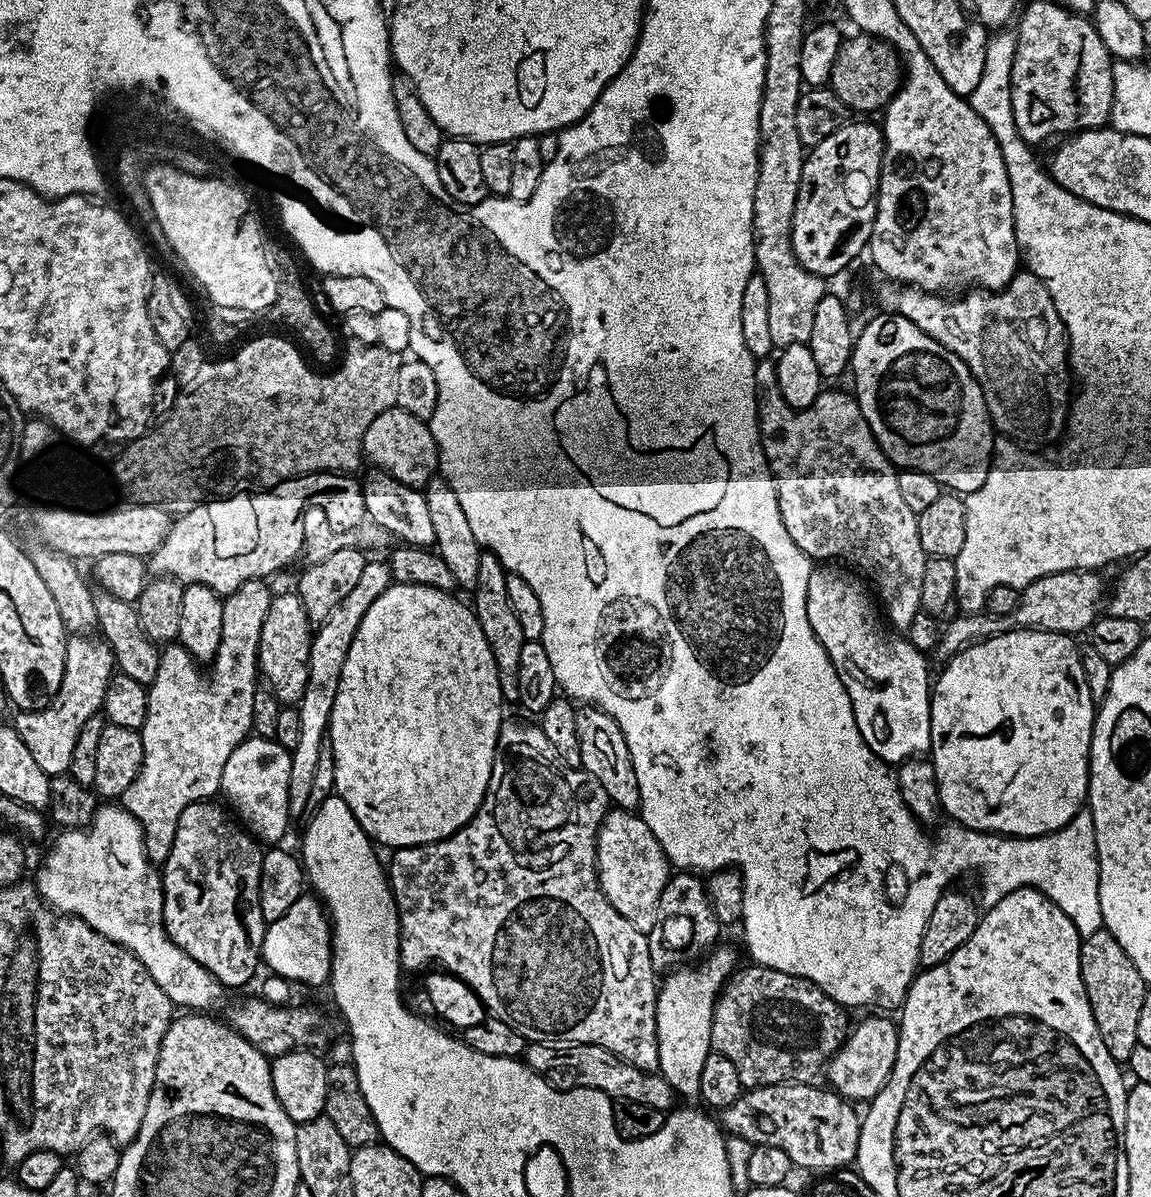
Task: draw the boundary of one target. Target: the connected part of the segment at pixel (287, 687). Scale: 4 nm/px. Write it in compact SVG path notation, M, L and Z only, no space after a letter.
M288 590L281 596L273 595L270 610L266 610L266 622L262 622L256 663L267 690L273 693L281 705L299 705L302 690L306 690L312 633L306 610L295 591Z

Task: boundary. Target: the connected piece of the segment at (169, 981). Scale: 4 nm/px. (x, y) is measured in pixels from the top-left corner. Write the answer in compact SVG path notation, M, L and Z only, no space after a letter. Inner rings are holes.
M123 806L116 808L97 807L96 814L92 819L92 823L85 828L73 828L65 848L56 848L52 852L52 856L48 856L44 860L44 865L36 872L34 883L40 896L51 907L55 908L61 914L76 916L79 920L85 920L87 924L94 930L98 930L98 934L102 934L106 938L110 938L116 944L121 944L126 950L130 950L138 958L138 962L142 962L142 966L146 966L146 970L150 974L150 978L154 978L154 982L158 982L158 986L162 986L162 994L166 994L166 998L172 1000L173 1005L182 1007L184 1010L208 1010L211 1004L216 1004L226 995L226 989L223 984L219 984L214 974L210 974L210 970L206 970L202 966L198 966L198 962L194 962L194 958L190 958L190 954L186 954L186 950L182 950L178 946L174 946L174 942L166 934L164 929L164 919L162 918L162 906L164 905L164 885L162 876L154 867L151 860L148 859L146 850L144 849L144 832L140 828L140 823L135 820Z

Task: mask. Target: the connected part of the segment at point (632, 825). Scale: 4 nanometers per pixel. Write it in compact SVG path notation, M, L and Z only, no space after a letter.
M609 807L604 815L604 820L600 823L600 829L596 835L596 877L600 880L600 889L602 894L634 926L634 930L647 934L654 930L654 918L658 918L658 898L662 898L662 890L666 886L670 875L670 865L668 857L664 855L662 846L658 838L646 826L646 822L635 811L626 808Z

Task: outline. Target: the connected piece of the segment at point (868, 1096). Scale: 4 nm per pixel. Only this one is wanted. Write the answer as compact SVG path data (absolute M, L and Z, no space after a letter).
M868 1016L860 1025L853 1027L844 1037L844 1045L832 1056L826 1065L826 1080L845 1100L870 1102L882 1090L898 1054L897 1025L884 1016Z

